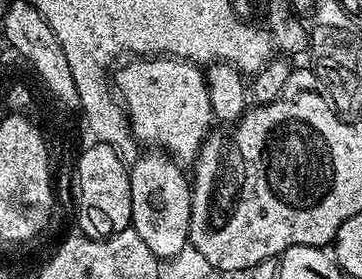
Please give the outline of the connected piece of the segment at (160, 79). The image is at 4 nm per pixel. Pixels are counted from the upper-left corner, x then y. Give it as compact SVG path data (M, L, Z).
M143 56L138 60L124 61L123 64L119 71L118 69L114 71L113 90L127 115L128 122L131 123L131 132L135 135L135 141L140 144L148 142L151 145L148 147L158 148L170 154L180 164L194 163L204 140L213 130L206 73L196 63L188 62L186 58L170 56Z

